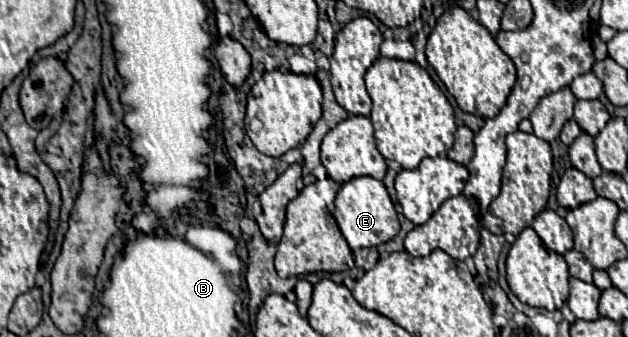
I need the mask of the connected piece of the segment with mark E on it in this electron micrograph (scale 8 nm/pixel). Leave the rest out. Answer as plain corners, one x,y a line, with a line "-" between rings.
355,177
345,185
341,185
341,191
335,197
333,215
351,249
377,247
399,233
397,211
387,193
387,187
383,185
383,181
377,181
373,177

